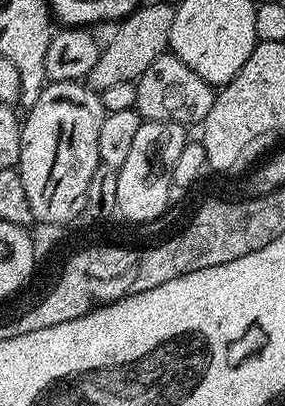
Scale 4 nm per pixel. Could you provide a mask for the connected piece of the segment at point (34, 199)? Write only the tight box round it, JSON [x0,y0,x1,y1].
[16,81,106,224]

